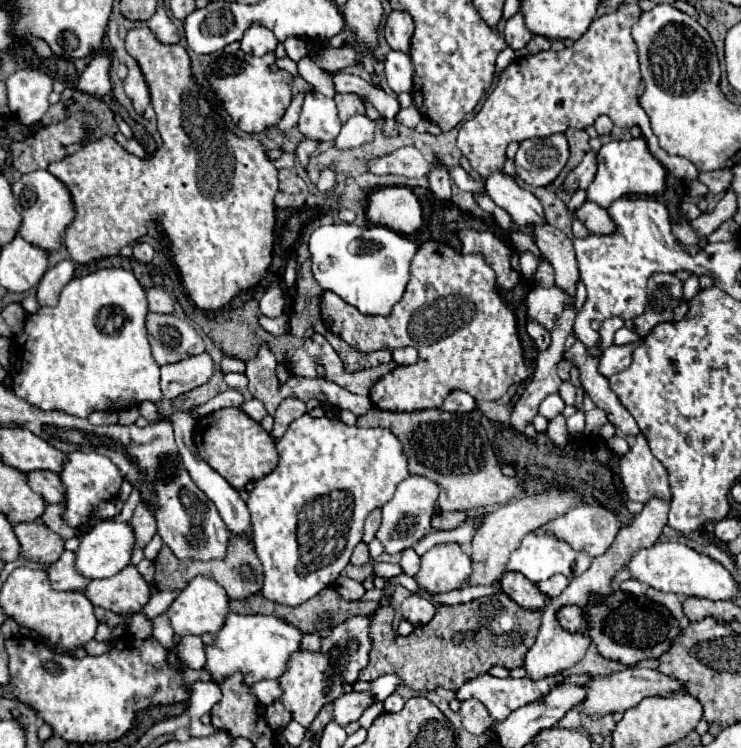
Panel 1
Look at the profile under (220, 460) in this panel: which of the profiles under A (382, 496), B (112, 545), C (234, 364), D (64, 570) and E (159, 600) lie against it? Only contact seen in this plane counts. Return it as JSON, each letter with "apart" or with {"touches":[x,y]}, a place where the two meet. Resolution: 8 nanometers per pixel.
{"A":{"touches":[276,464]},"B":"apart","C":"apart","D":"apart","E":"apart"}

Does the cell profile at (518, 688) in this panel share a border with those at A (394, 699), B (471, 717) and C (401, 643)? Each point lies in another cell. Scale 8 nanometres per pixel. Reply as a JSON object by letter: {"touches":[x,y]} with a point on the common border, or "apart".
{"A":"apart","B":{"touches":[482,703]},"C":{"touches":[471,679]}}

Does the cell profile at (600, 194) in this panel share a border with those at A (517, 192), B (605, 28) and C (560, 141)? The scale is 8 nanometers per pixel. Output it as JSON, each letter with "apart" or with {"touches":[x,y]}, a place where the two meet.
{"A":"apart","B":{"touches":[654,156]},"C":"apart"}

